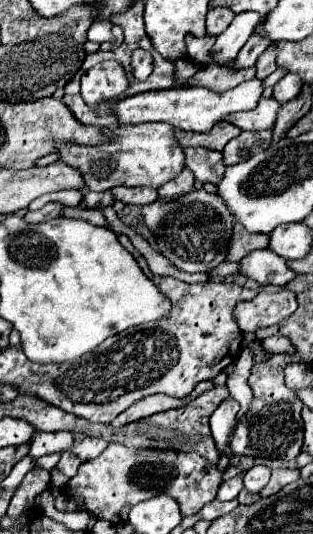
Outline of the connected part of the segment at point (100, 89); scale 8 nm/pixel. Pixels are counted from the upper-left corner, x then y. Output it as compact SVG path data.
M109 60L89 68L81 78L81 94L90 108L98 107L103 101L113 99L125 92L127 78L119 62Z

